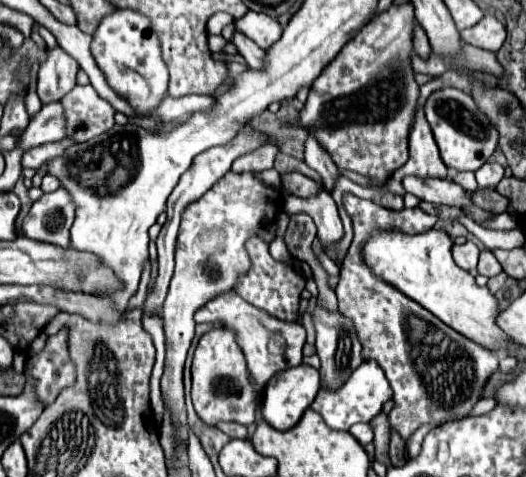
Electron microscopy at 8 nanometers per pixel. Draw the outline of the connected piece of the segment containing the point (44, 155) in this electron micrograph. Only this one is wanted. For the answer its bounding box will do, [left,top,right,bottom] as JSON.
[23,138,75,168]

